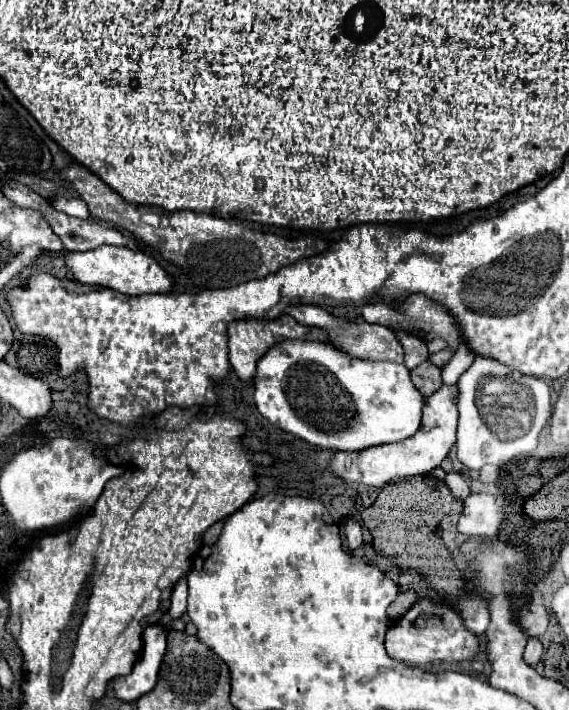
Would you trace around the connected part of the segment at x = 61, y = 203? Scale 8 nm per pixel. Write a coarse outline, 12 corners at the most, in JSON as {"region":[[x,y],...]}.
{"region":[[52,198],[52,206],[76,218],[90,218],[80,198]]}

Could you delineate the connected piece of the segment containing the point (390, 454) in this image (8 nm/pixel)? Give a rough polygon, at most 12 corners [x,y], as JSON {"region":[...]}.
{"region":[[456,384],[396,444],[336,452],[330,472],[382,488],[438,468],[456,442]]}

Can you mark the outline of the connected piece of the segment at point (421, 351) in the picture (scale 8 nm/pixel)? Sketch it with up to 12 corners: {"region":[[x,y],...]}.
{"region":[[396,330],[404,344],[404,366],[428,360],[428,348],[422,338]]}

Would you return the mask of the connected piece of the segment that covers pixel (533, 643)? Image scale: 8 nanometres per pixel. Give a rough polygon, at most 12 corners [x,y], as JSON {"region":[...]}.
{"region":[[530,638],[524,650],[526,664],[538,664],[542,644]]}

